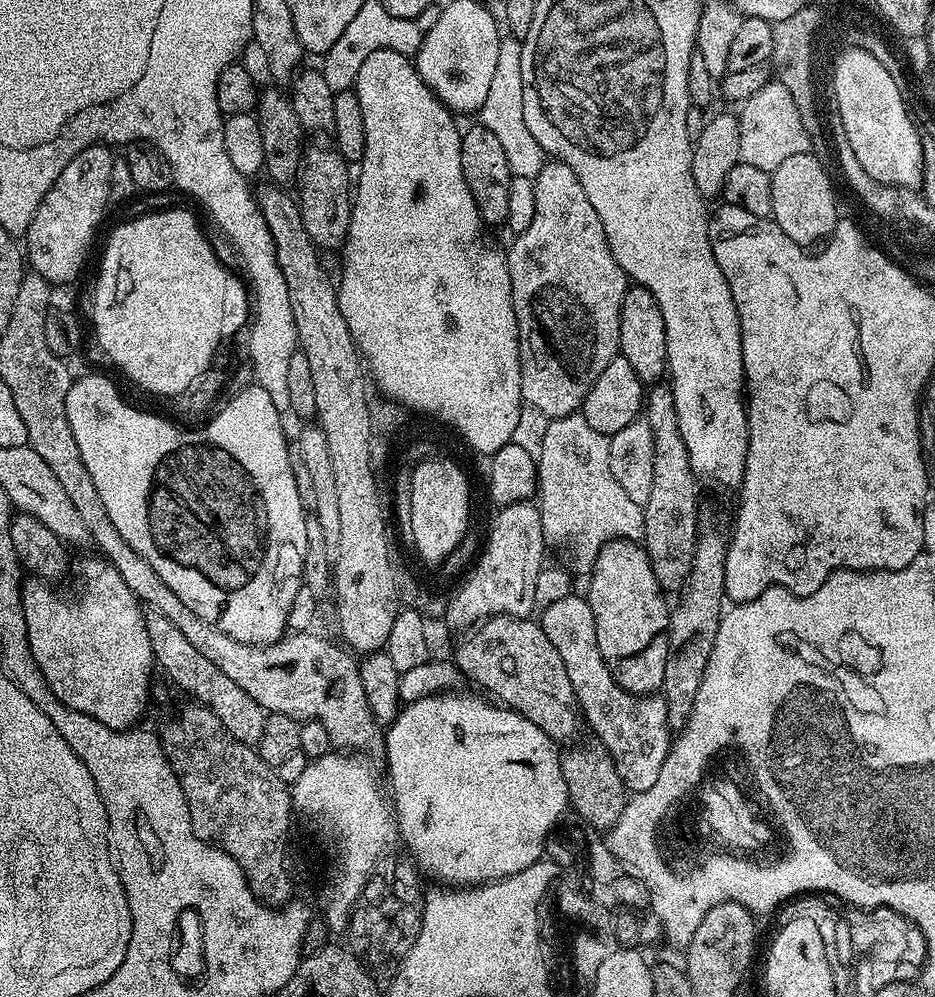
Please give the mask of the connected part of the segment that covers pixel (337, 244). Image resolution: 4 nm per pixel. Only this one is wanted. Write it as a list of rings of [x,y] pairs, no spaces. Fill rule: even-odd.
[[[335,147],[307,149],[298,177],[298,203],[302,222],[310,238],[321,249],[339,249],[348,236],[354,199],[354,180],[353,177],[348,177],[348,171],[348,161],[341,158]]]

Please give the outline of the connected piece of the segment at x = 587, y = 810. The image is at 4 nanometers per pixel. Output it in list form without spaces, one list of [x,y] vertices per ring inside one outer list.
[[[572,746],[567,749],[560,757],[562,766],[562,778],[566,781],[569,807],[576,812],[580,820],[590,822],[599,832],[607,832],[617,827],[622,819],[625,808],[628,805],[628,791],[622,782],[621,775],[614,766],[612,755],[602,746],[596,748],[576,748]]]

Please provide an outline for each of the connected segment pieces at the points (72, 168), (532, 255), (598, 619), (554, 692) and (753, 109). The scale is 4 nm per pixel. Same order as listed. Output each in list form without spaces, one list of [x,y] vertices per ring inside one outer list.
[[[91,144],[82,154],[78,154],[58,174],[54,186],[38,206],[34,218],[28,227],[26,260],[31,271],[53,286],[68,284],[80,272],[88,251],[92,248],[92,239],[104,220],[104,211],[110,205],[110,170],[114,153],[111,147],[103,144]]]
[[[549,159],[544,169],[536,175],[532,185],[534,190],[534,218],[526,230],[522,230],[515,237],[512,249],[507,249],[508,273],[512,283],[512,305],[514,306],[514,318],[520,335],[520,399],[524,404],[534,406],[534,410],[542,410],[549,418],[557,416],[571,416],[583,405],[586,394],[594,382],[598,382],[598,374],[610,366],[610,362],[620,350],[620,311],[622,310],[622,298],[630,287],[630,281],[625,276],[622,266],[614,258],[610,246],[606,242],[606,230],[602,230],[602,218],[598,218],[598,210],[594,210],[590,198],[586,198],[586,190],[582,190],[582,182],[560,160]]]
[[[609,540],[598,554],[587,584],[586,603],[594,614],[598,650],[612,677],[634,696],[659,693],[666,674],[670,604],[664,601],[665,593],[654,578],[643,543]]]
[[[489,616],[465,636],[468,637],[456,644],[454,663],[467,681],[474,680],[482,684],[491,697],[497,698],[501,705],[511,708],[513,712],[521,712],[527,720],[534,722],[534,726],[555,740],[557,745],[568,746],[575,741],[572,739],[579,734],[580,724],[582,728],[580,703],[574,694],[574,686],[570,686],[570,677],[566,674],[566,666],[558,655],[558,650],[554,650],[539,622],[532,618]]]
[[[770,82],[758,94],[739,105],[740,117],[740,158],[743,163],[758,166],[758,170],[766,170],[769,174],[778,167],[790,154],[802,154],[809,151],[810,138],[806,134],[806,126],[802,126],[802,118],[798,114],[798,106],[794,106],[794,98],[790,98],[790,90],[779,82]]]

